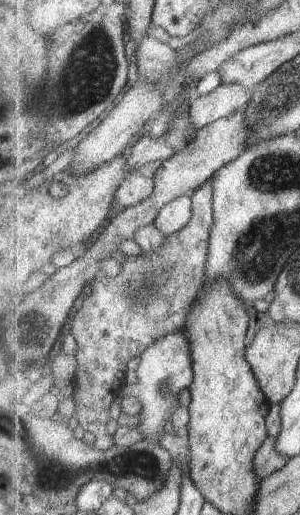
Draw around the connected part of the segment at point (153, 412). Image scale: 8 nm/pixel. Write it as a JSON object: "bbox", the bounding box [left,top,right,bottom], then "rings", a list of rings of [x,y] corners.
{"bbox":[121,328,195,443],"rings":[[[185,328],[165,336],[153,344],[141,357],[136,372],[138,382],[134,385],[123,386],[121,397],[136,397],[143,402],[142,414],[138,424],[145,439],[153,443],[160,442],[160,434],[165,428],[165,422],[171,420],[173,410],[179,405],[180,395],[189,390],[195,381],[192,368],[192,349]]]}

